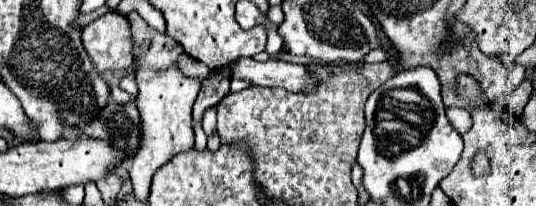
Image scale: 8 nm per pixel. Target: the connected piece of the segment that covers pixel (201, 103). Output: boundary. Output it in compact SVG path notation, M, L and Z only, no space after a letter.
M218 70L210 72L210 76L206 80L202 80L202 88L200 88L200 94L196 98L196 104L194 104L194 122L200 122L202 120L202 114L216 106L226 94L230 92L230 80L226 76L222 76Z

